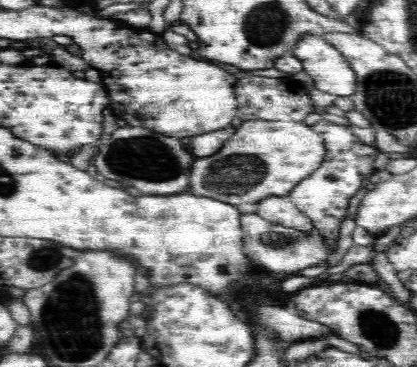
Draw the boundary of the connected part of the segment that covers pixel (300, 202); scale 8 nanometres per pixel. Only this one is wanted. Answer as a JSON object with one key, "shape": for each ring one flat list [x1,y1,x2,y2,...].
{"shape":[[321,121,314,124,312,129,320,135,328,151,326,161,322,161,322,166,310,177,300,181,300,185,296,185,296,189,292,189,288,196,294,206,312,220,313,227,320,230,331,242,337,237,340,223,348,213,352,195,356,195,356,191,360,189,364,176,374,171,374,161,380,151,376,147,361,143,348,126]]}

